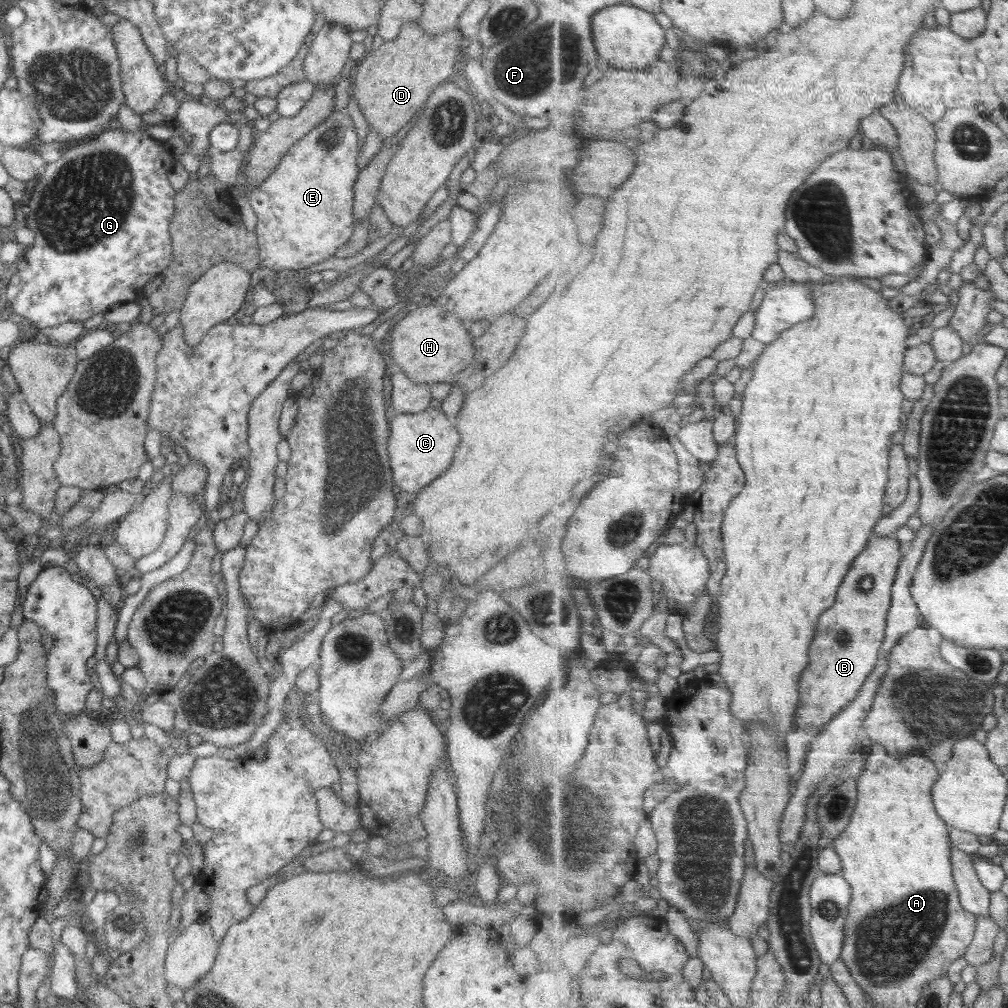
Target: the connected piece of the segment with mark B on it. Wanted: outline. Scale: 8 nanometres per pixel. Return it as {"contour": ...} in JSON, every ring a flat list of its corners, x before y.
{"contour":[[875,536,868,548,854,561,853,570,844,581,838,602,820,622,818,638,812,646,812,664,802,678,804,712,798,710,798,729,813,728,820,736,826,724,834,721,861,693,868,676,876,670,887,637,893,590,905,558,900,539]]}

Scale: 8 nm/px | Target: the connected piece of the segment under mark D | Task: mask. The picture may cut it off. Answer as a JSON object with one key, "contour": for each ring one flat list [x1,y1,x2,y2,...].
{"contour":[[418,21,404,24,394,40,384,41,377,49,367,51,358,62,358,72,354,76,353,99,356,100,368,124,376,130,383,141,408,124,419,108,423,107,430,94,440,85,440,82,444,82,452,74,450,68,458,62,456,52,464,41,458,34,459,29,456,28,430,36,423,31]]}

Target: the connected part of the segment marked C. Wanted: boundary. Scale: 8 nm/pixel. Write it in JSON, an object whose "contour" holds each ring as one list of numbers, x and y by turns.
{"contour":[[429,407,419,413,395,413,389,422,387,448,394,482,413,496,450,467,460,443,460,434,442,409]]}

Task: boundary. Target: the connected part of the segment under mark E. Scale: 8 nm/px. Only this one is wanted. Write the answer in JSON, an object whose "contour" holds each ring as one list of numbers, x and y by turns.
{"contour":[[334,110,285,152,285,157,264,182,246,193,247,200,258,218,254,232,257,235,258,254,262,266,282,274,289,270,298,271,300,268,308,268,330,258,350,240,356,224,352,204,355,182,358,178,358,152,358,135,351,115,343,110]]}

